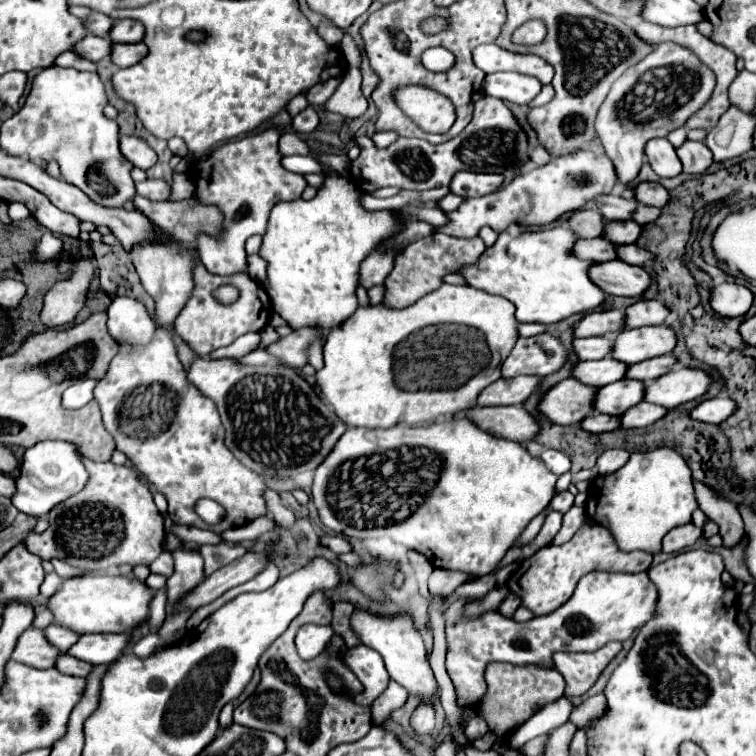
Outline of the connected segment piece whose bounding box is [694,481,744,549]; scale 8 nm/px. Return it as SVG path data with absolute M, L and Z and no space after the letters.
M696 483L696 499L700 509L706 513L706 517L714 523L718 523L720 527L720 535L724 539L724 547L732 549L736 547L742 539L744 539L744 521L736 509L734 503L720 499L710 487Z

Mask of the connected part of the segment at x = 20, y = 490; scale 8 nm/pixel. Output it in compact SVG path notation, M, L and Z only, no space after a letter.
M40 441L26 449L20 463L20 475L16 477L16 493L12 495L14 507L26 515L42 517L60 501L76 495L88 481L88 473L78 455L76 445L68 441Z

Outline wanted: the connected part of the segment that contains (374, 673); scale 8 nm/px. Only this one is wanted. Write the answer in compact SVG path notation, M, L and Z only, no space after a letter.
M356 645L342 655L342 661L344 661L344 665L348 665L348 669L352 669L352 673L364 685L364 691L356 696L356 703L371 706L374 699L380 693L384 693L384 689L388 687L388 681L390 681L386 669L384 669L382 657L374 649Z

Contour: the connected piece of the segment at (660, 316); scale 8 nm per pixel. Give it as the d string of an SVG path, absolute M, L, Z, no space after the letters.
M640 299L634 305L624 309L624 329L646 327L646 325L662 325L670 311L664 307L662 301L646 301Z

